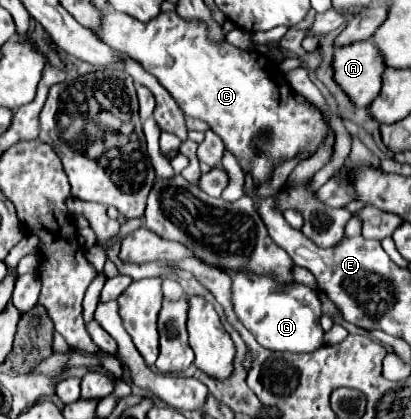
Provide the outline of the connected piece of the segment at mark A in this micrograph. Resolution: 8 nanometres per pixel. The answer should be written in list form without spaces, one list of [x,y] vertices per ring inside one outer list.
[[[371,40],[337,48],[331,66],[333,80],[349,96],[355,108],[365,108],[379,94],[385,66],[377,60],[377,48],[373,48]]]

